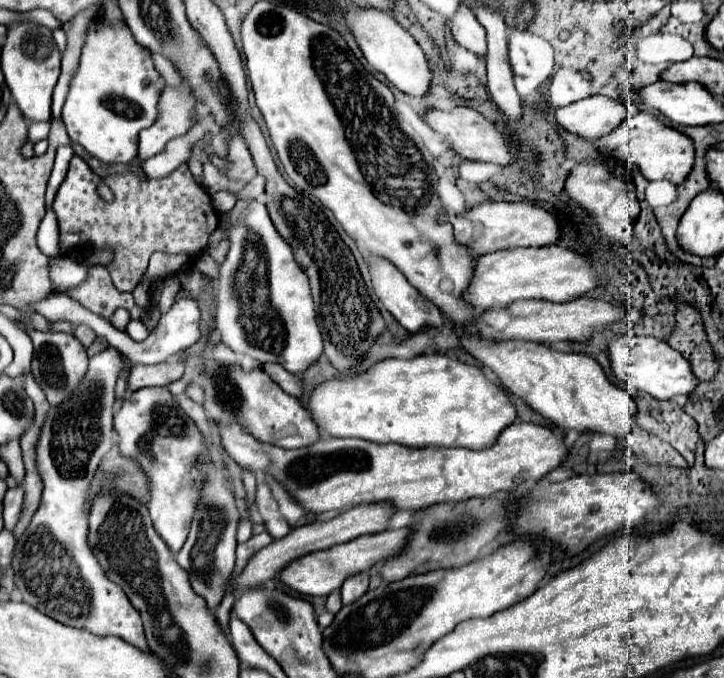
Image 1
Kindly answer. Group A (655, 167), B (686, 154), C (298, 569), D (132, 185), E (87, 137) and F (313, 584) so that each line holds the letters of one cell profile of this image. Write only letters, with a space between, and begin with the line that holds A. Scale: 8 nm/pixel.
A B
C F
D
E

